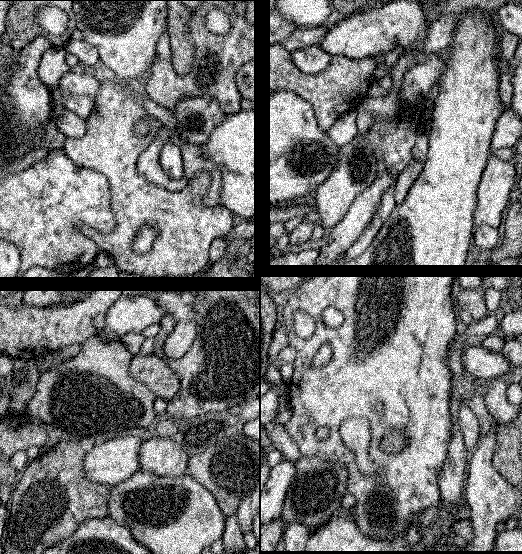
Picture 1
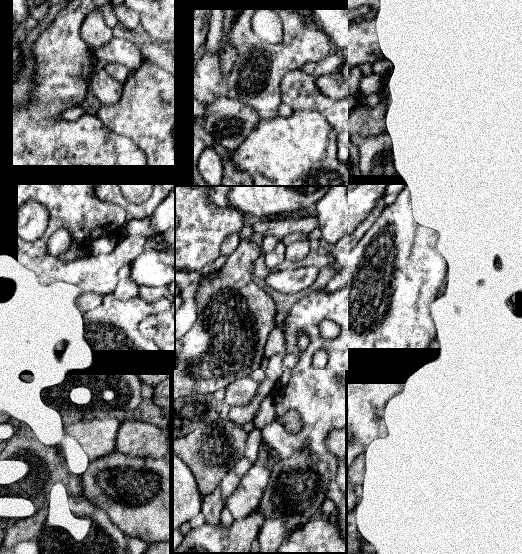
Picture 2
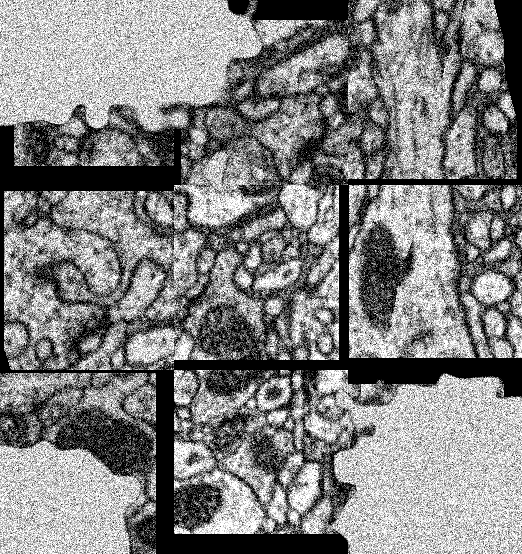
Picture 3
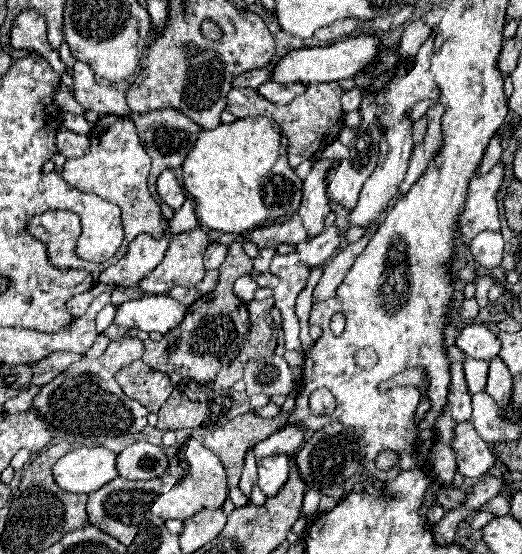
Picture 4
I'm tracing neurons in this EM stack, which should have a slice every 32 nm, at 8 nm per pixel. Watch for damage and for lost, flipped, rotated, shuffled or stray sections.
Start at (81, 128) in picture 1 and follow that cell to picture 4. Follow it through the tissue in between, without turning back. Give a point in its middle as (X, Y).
(71, 146)

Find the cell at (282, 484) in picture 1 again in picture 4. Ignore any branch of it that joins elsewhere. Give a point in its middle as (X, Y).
(273, 471)

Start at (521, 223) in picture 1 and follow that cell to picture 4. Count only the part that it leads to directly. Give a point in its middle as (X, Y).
(520, 194)

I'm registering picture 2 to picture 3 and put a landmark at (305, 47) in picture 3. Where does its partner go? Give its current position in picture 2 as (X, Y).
(359, 21)

